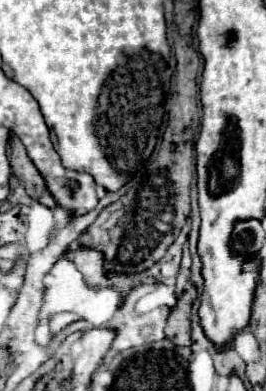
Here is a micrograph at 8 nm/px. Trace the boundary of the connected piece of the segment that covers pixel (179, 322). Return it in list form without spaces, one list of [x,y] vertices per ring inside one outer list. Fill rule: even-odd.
[[[186,284],[182,296],[178,298],[178,304],[172,308],[172,314],[166,324],[166,338],[170,338],[178,346],[190,346],[190,318],[192,318],[192,304],[196,300],[196,288],[192,284]]]

